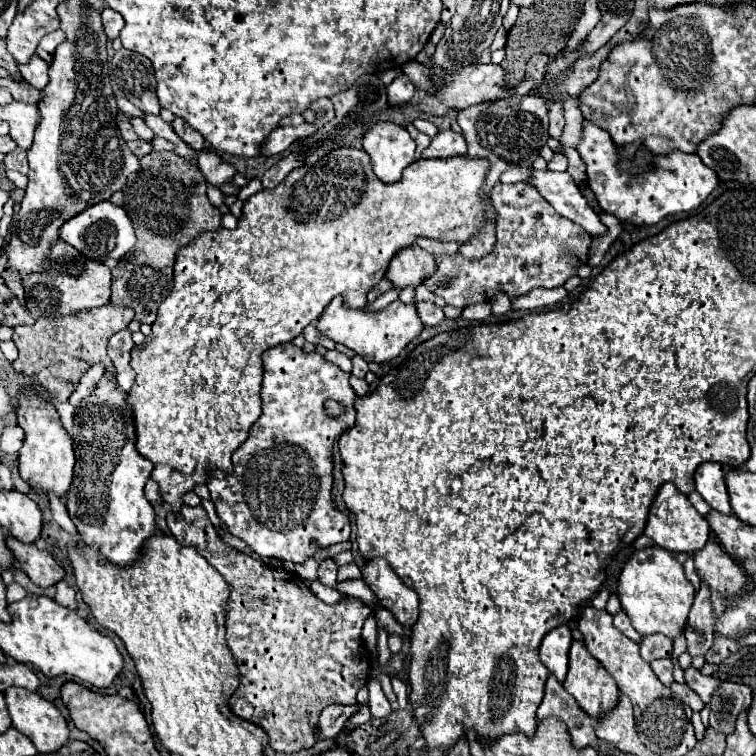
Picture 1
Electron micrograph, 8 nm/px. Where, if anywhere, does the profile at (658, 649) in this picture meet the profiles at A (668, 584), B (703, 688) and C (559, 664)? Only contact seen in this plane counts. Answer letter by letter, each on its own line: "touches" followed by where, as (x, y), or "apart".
A: touches (659, 633)
B: apart
C: apart

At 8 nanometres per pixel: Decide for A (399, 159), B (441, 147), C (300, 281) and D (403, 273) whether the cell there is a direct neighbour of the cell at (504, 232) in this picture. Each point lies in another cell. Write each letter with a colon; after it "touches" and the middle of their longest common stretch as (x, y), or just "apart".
A: apart
B: apart
C: touches (494, 208)
D: touches (434, 273)

